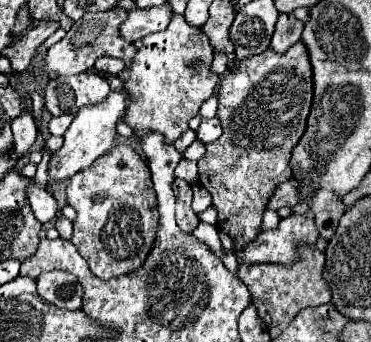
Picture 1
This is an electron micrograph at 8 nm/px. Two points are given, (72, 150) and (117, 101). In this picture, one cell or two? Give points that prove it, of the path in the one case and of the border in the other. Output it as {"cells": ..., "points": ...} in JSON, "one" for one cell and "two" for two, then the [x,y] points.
{"cells":"one","points":[[93,125]]}

